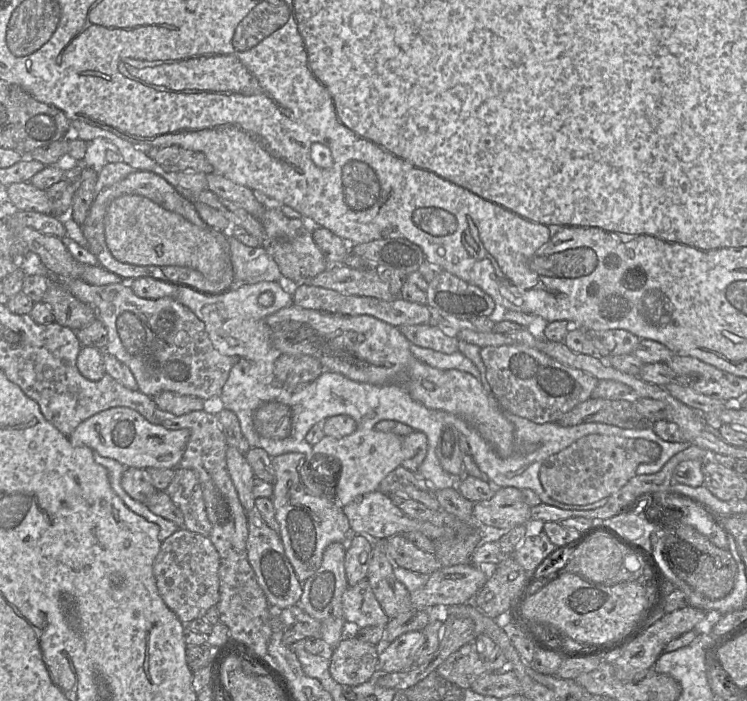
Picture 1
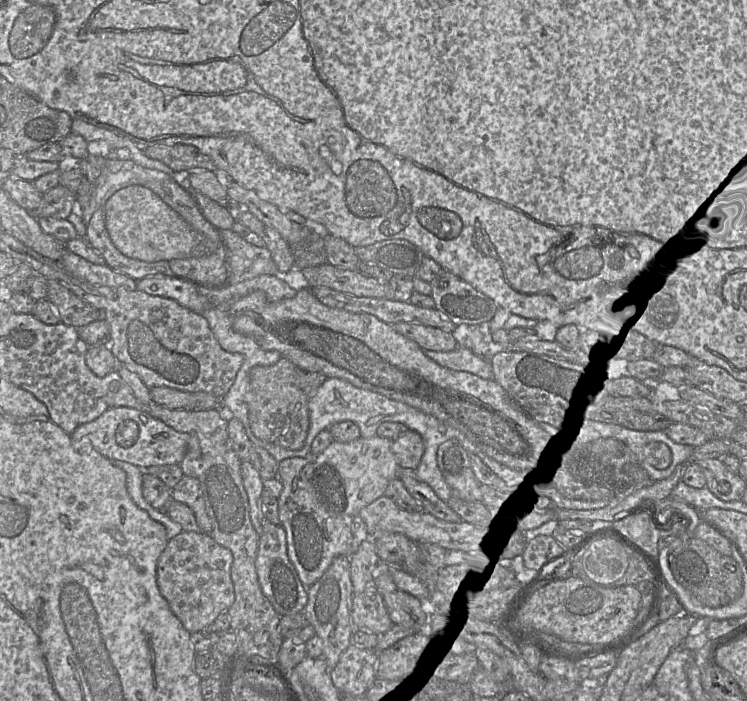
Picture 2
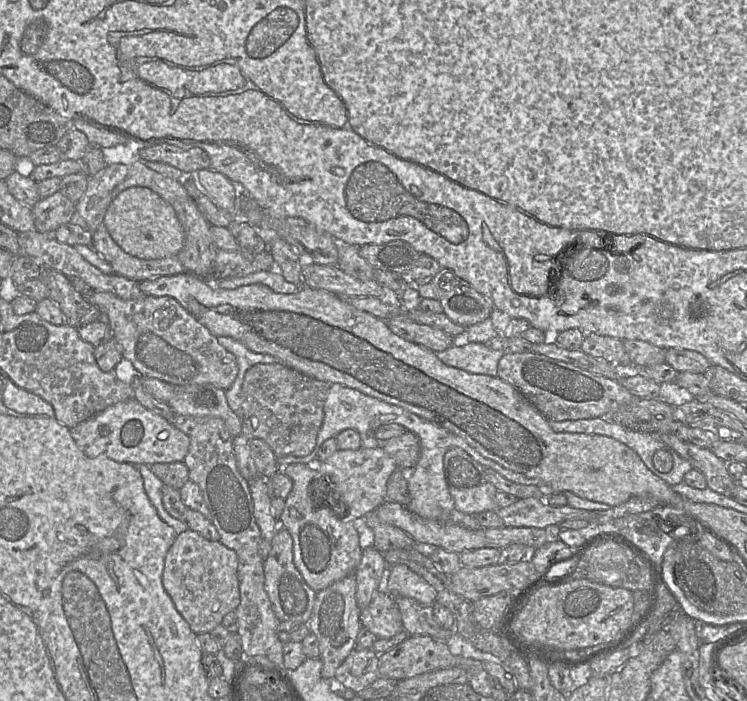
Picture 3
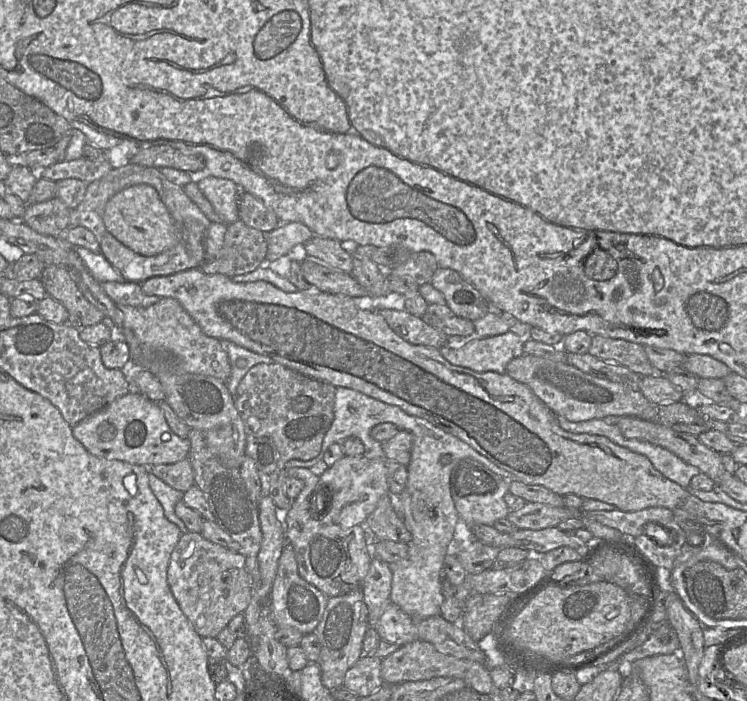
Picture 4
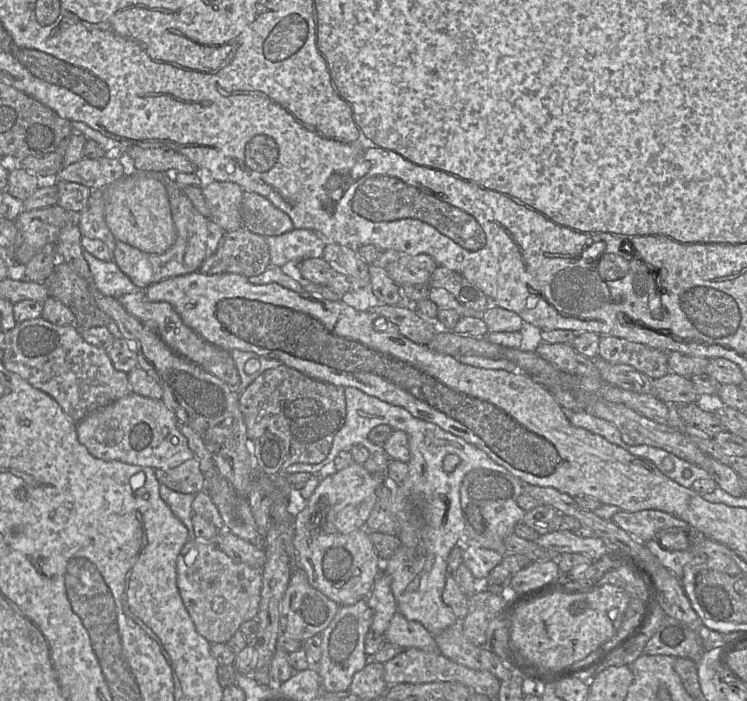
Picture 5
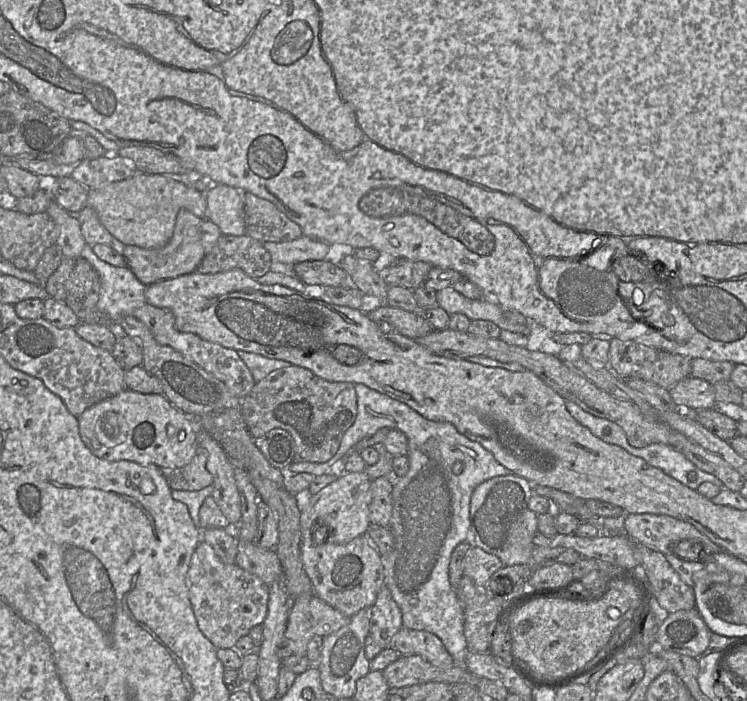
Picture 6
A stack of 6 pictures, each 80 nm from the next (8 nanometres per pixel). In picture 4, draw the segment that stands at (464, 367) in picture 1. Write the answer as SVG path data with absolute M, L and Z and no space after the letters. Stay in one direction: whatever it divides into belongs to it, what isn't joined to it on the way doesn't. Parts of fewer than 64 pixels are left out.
M510 331L496 336L473 339L461 348L440 348L441 355L451 364L476 372L506 373L507 364L522 355L524 338Z

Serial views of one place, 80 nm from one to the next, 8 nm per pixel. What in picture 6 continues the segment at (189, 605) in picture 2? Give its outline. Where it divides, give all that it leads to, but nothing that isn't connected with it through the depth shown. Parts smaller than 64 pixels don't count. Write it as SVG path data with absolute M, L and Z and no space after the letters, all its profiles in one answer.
M200 542L195 549L187 573L189 599L197 624L201 632L217 648L234 648L236 642L249 634L251 628L261 625L267 615L269 586L260 578L242 569L236 564L226 564L221 561L213 547Z

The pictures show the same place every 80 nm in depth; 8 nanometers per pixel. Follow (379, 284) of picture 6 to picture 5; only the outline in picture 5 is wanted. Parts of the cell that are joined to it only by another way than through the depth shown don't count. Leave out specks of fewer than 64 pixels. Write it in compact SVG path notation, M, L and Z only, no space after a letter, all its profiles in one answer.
M327 243L322 257L341 270L351 281L353 288L370 288L369 264L353 247Z

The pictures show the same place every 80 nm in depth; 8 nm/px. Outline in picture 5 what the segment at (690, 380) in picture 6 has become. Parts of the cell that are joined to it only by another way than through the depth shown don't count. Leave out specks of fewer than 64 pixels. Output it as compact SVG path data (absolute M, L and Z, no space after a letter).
M673 373L653 379L652 386L654 396L670 405L692 404L699 397L690 379Z

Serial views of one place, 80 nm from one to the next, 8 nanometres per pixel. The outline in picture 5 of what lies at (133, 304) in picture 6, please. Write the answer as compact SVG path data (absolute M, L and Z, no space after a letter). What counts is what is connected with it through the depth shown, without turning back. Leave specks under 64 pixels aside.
M83 249L83 257L102 294L119 299L121 296L139 289L114 261L100 260L85 249Z

